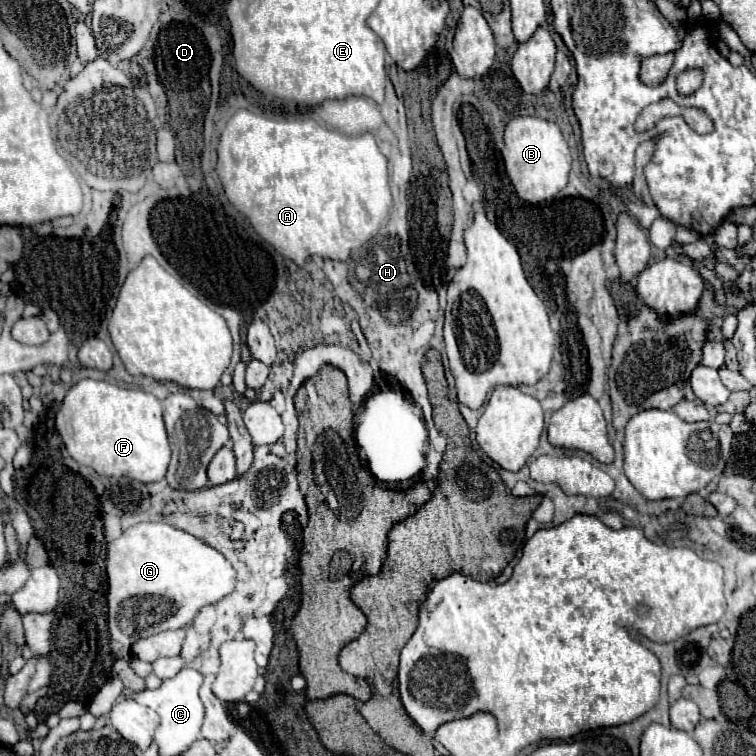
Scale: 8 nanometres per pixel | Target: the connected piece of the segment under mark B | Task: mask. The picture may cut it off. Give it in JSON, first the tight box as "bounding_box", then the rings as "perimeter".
{"bounding_box":[502,116,572,204],"perimeter":[[[520,116],[510,120],[504,132],[502,156],[506,164],[506,174],[512,180],[516,194],[530,204],[538,204],[556,196],[568,182],[572,162],[570,148],[554,122],[536,116]]]}

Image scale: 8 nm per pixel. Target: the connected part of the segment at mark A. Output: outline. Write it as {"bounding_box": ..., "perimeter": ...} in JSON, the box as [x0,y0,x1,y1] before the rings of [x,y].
{"bounding_box":[216,110,392,266],"perimeter":[[[238,110],[226,124],[220,144],[218,144],[218,164],[216,164],[216,172],[220,176],[220,182],[224,186],[226,198],[232,202],[232,206],[242,212],[250,224],[254,226],[254,230],[266,240],[270,242],[282,256],[294,260],[298,266],[304,266],[304,262],[318,254],[322,258],[342,258],[346,260],[350,256],[352,250],[360,248],[364,242],[368,242],[374,234],[378,234],[378,230],[390,220],[390,210],[392,210],[392,192],[390,192],[390,182],[388,182],[388,160],[386,156],[378,150],[376,138],[372,138],[374,134],[366,132],[366,134],[358,134],[358,136],[348,136],[336,130],[330,130],[326,126],[320,126],[316,120],[270,120],[264,116],[258,116],[250,110]]]}

